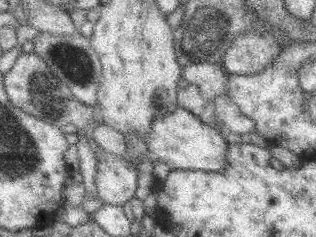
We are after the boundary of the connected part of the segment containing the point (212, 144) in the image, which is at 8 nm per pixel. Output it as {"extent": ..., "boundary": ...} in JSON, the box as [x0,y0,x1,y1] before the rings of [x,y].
{"extent":[143,106,228,171],"boundary":[[[177,106],[175,111],[153,119],[149,133],[143,137],[150,156],[166,164],[169,170],[221,171],[227,167],[228,145],[225,134],[213,126],[203,124],[202,120],[183,107]]]}

